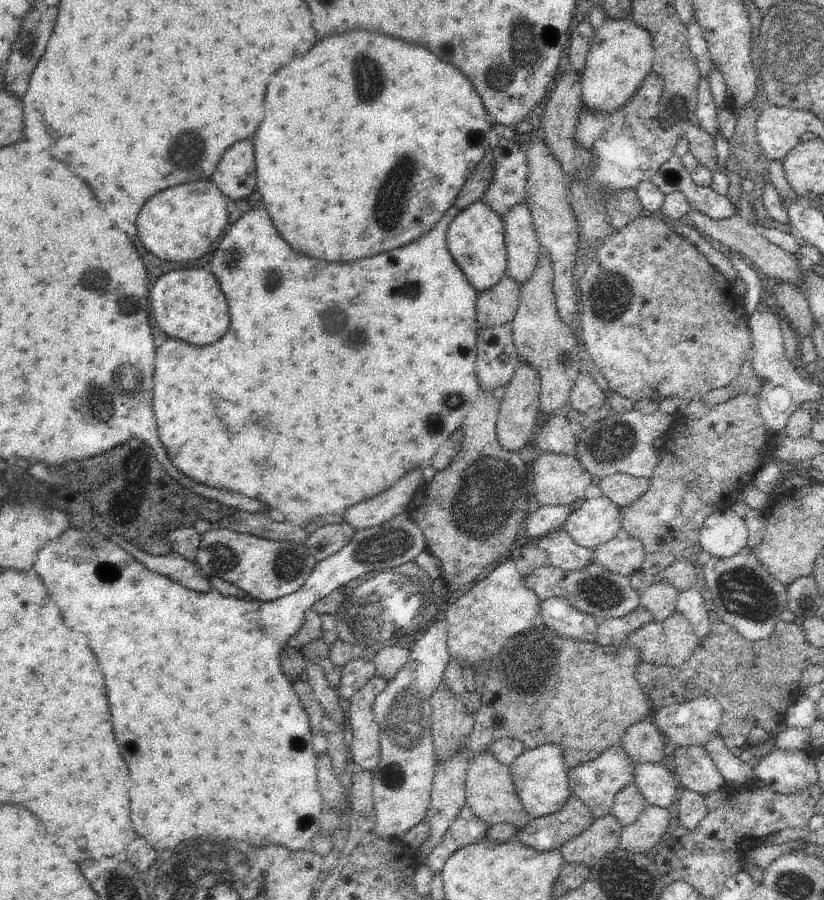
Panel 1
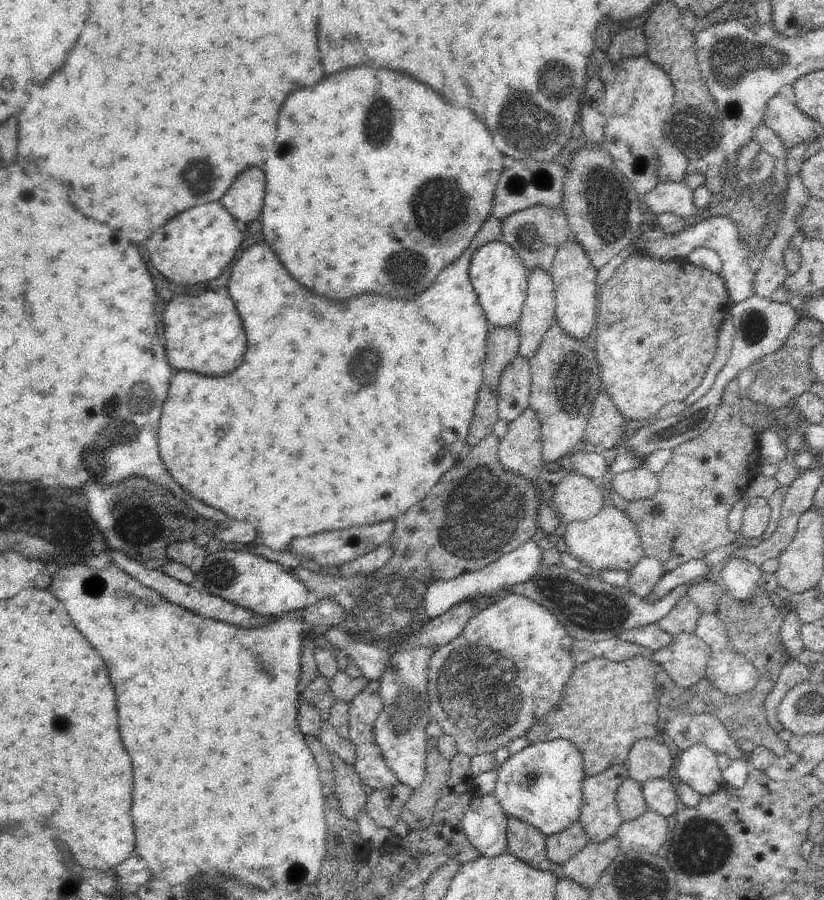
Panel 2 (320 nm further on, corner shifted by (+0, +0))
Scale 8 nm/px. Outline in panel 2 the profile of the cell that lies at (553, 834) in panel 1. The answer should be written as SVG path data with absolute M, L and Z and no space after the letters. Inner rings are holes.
M574 822L564 832L547 837L547 859L562 866L579 854L588 842L582 822Z

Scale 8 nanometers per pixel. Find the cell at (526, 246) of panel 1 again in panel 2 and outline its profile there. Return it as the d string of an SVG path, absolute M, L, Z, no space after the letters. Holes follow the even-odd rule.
M540 268L529 272L526 300L518 323L522 358L529 360L536 354L544 334L555 320L555 290L550 273Z

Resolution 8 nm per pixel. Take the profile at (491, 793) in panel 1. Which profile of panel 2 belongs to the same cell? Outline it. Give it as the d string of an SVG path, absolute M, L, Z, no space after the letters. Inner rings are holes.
M506 815L507 852L518 860L530 864L532 868L554 872L559 880L565 878L562 867L547 859L547 837L516 816Z

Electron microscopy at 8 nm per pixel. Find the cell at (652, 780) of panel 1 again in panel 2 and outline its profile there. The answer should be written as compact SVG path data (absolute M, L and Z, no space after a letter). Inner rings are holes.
M667 778L648 780L643 785L643 796L647 808L669 819L679 811L677 791Z

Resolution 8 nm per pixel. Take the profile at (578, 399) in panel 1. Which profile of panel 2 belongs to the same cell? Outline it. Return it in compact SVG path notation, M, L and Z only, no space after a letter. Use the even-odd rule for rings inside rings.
M602 390L594 400L588 425L584 432L585 439L599 451L621 446L626 430L626 420L620 416L609 395Z

